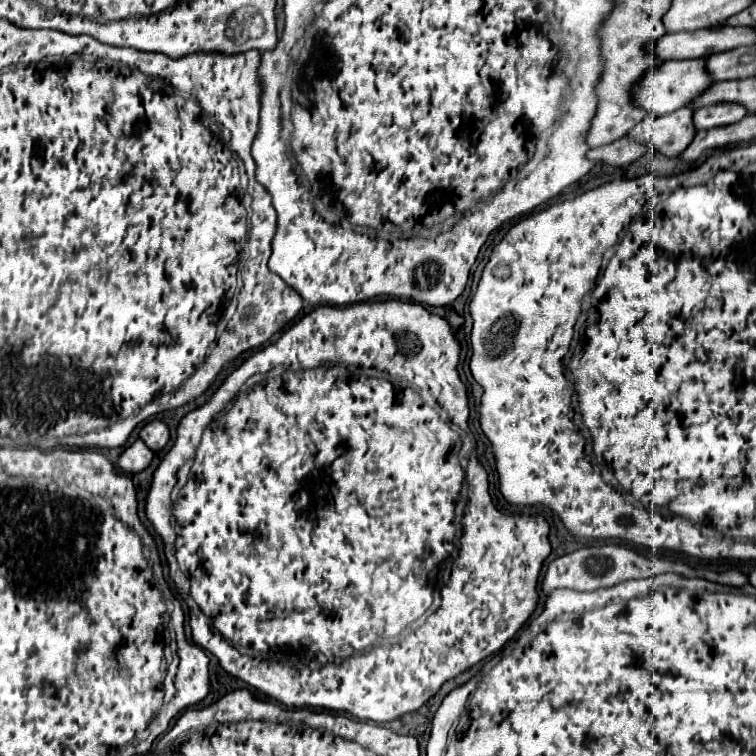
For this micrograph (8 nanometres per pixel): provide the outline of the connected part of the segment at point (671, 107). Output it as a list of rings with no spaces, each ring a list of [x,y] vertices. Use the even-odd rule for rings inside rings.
[[[700,57],[690,61],[666,61],[664,65],[650,69],[644,75],[644,79],[636,83],[636,89],[634,89],[636,103],[652,111],[654,115],[666,115],[680,107],[686,107],[688,103],[692,103],[692,99],[700,97],[704,91],[708,91],[708,87],[714,85],[714,79],[704,65],[706,65],[706,57]]]

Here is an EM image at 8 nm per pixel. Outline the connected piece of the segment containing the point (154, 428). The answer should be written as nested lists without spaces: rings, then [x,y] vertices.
[[[150,421],[148,425],[142,427],[140,431],[140,439],[152,449],[152,451],[160,451],[166,447],[166,443],[170,441],[170,429],[166,423],[162,421]]]

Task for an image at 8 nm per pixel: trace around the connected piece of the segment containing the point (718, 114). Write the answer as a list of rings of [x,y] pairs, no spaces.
[[[716,103],[706,105],[694,111],[694,125],[696,129],[712,129],[722,125],[732,125],[746,115],[746,107],[738,103]]]

